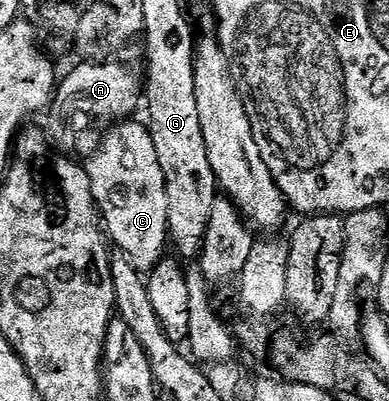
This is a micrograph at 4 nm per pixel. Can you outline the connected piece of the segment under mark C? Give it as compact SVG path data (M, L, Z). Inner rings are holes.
M133 122L112 124L83 166L112 246L126 255L137 271L149 273L166 257L165 245L170 242L167 185L148 126Z

